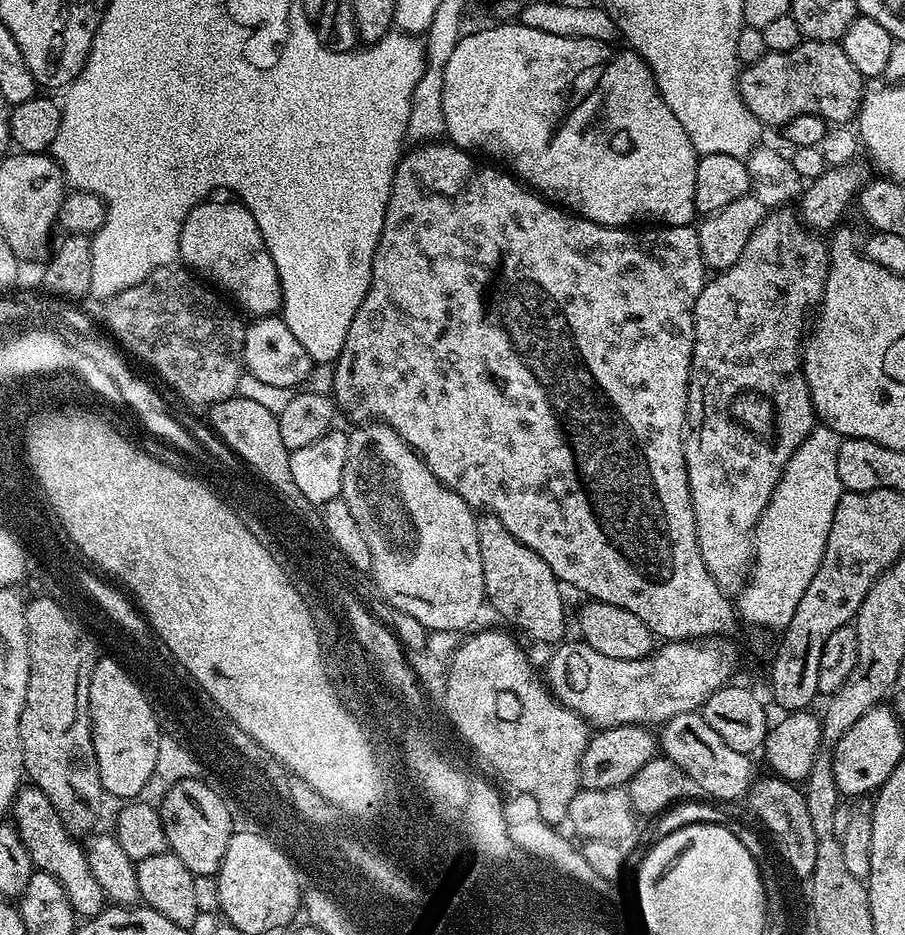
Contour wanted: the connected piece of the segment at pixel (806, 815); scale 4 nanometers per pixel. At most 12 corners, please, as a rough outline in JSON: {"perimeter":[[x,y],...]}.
{"perimeter":[[774,774],[746,794],[807,879],[818,846],[805,793]]}

